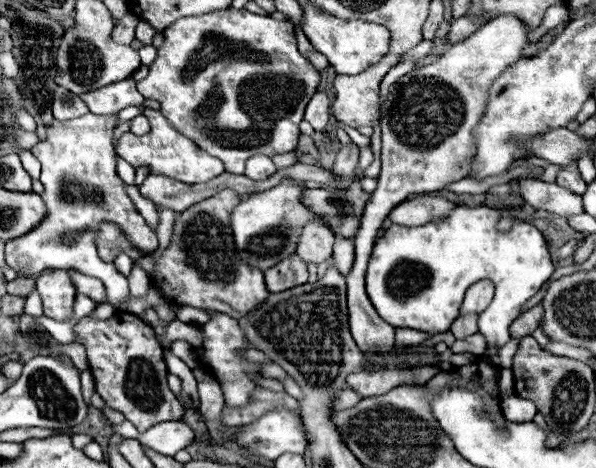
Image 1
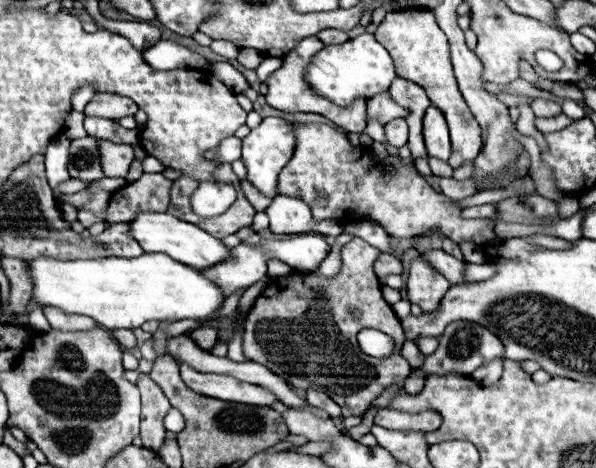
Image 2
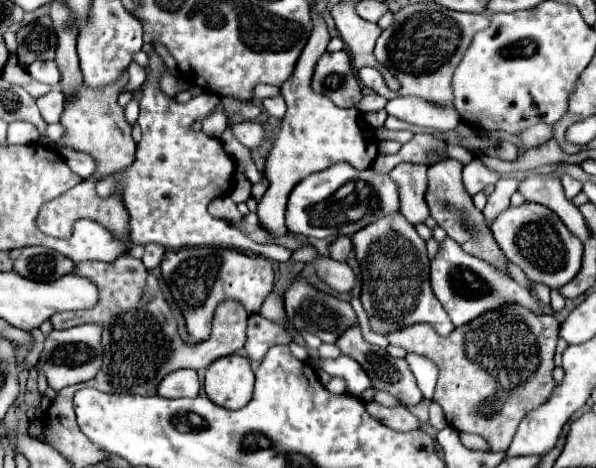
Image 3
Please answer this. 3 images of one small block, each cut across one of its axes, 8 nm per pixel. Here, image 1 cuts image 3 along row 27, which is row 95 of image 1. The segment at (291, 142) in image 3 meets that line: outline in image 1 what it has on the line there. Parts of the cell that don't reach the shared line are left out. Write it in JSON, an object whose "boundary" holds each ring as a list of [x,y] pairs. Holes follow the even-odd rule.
{"boundary":[[[316,92],[312,96],[312,100],[306,106],[306,114],[304,120],[308,120],[316,132],[326,134],[326,126],[328,126],[328,112],[330,106],[326,104],[326,94],[324,92]]]}

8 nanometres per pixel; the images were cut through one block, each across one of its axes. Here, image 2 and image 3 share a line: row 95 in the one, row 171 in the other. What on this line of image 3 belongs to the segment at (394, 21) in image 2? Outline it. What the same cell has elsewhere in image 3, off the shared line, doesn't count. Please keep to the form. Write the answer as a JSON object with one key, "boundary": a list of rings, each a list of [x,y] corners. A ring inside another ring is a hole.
{"boundary":[[[440,160],[432,166],[428,166],[428,188],[426,188],[426,204],[430,208],[430,216],[438,222],[440,228],[446,230],[446,234],[456,240],[468,254],[472,256],[478,256],[486,262],[490,262],[492,266],[496,266],[498,270],[506,272],[504,266],[506,266],[506,258],[502,254],[502,250],[498,248],[498,244],[494,242],[492,238],[492,232],[490,228],[486,226],[484,222],[484,216],[480,210],[474,208],[472,204],[472,198],[470,194],[464,190],[462,186],[462,180],[460,180],[460,174],[462,174],[462,164],[458,160]]]}

